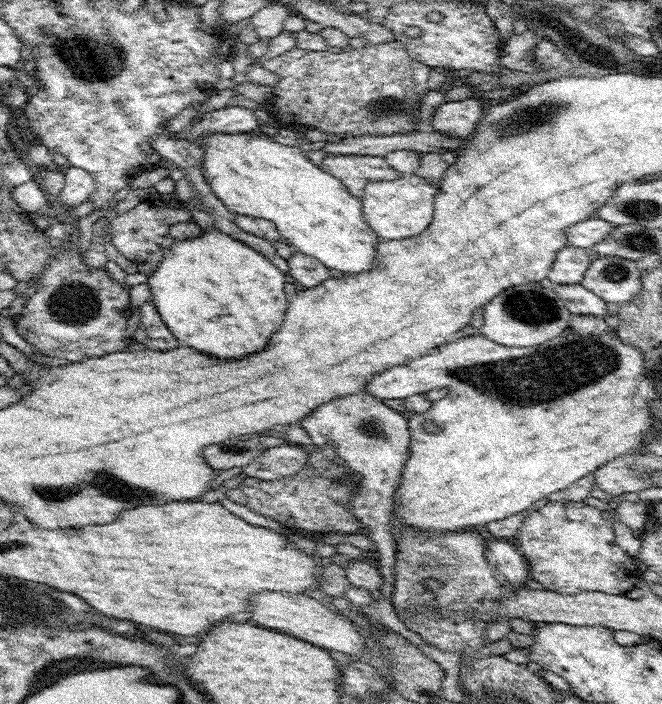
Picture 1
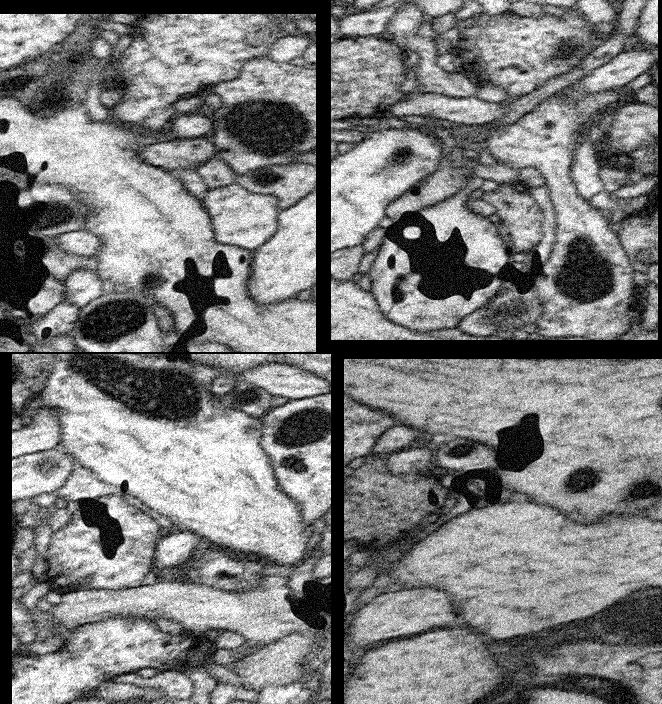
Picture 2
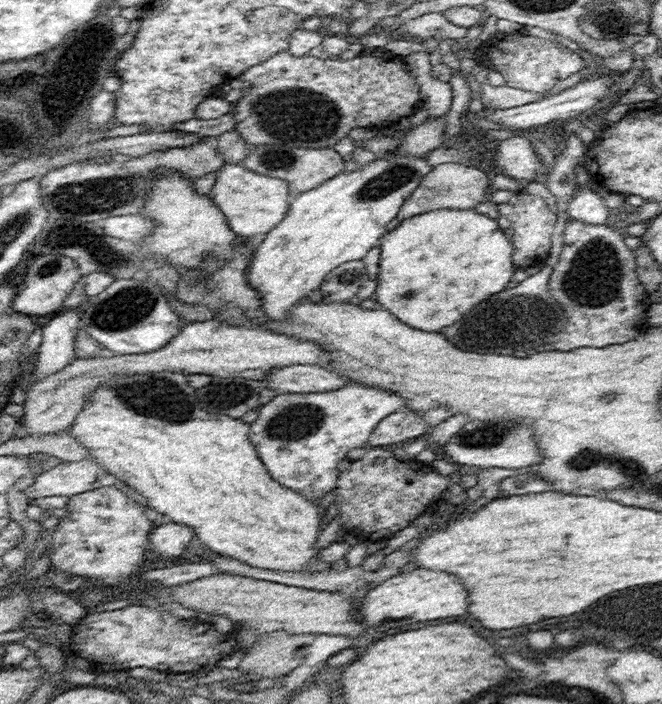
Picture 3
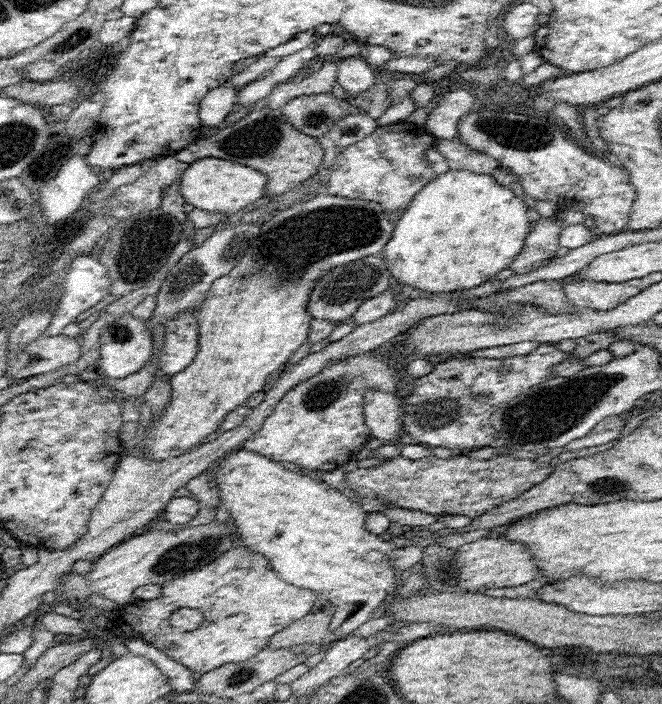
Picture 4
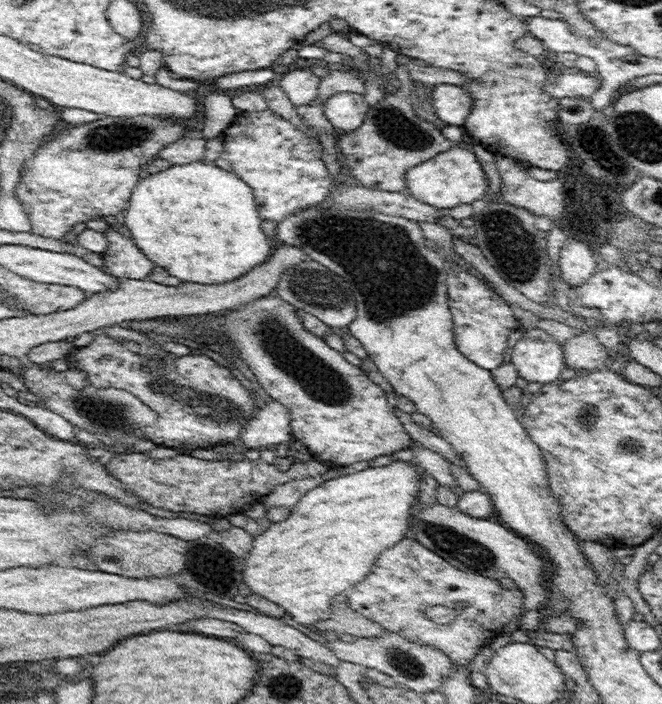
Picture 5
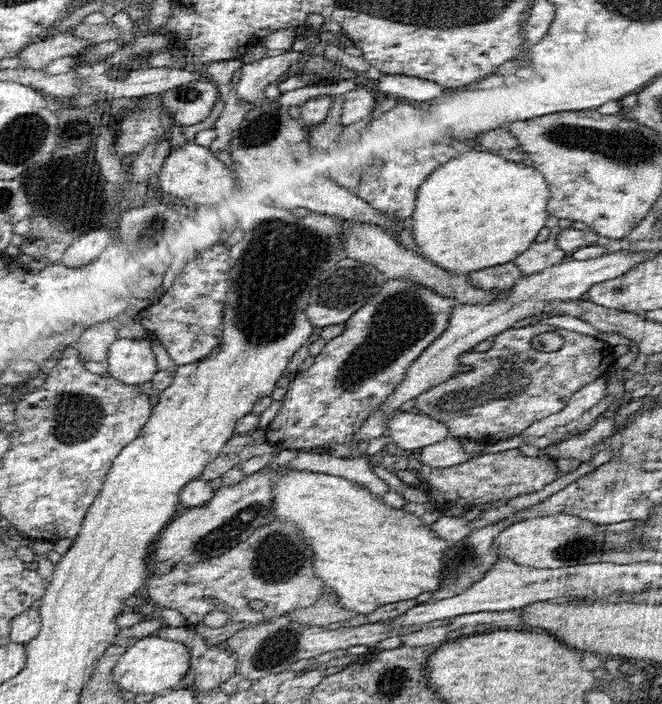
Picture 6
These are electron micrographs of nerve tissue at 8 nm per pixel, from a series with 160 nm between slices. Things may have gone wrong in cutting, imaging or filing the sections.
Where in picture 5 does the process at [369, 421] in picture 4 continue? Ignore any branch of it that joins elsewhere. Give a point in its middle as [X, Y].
[271, 426]

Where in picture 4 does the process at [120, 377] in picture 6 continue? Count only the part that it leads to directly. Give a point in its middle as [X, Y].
[127, 344]

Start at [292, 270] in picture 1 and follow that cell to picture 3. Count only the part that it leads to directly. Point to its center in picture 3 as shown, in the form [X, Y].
[344, 282]

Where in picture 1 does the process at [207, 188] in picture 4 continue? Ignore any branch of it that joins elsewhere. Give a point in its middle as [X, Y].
[395, 210]

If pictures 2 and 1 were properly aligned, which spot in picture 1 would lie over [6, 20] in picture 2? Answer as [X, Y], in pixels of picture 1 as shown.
[640, 7]

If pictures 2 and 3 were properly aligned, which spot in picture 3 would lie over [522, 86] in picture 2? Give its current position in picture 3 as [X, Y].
[526, 99]

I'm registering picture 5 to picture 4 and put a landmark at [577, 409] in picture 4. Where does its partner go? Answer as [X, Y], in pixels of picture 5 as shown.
[84, 409]

